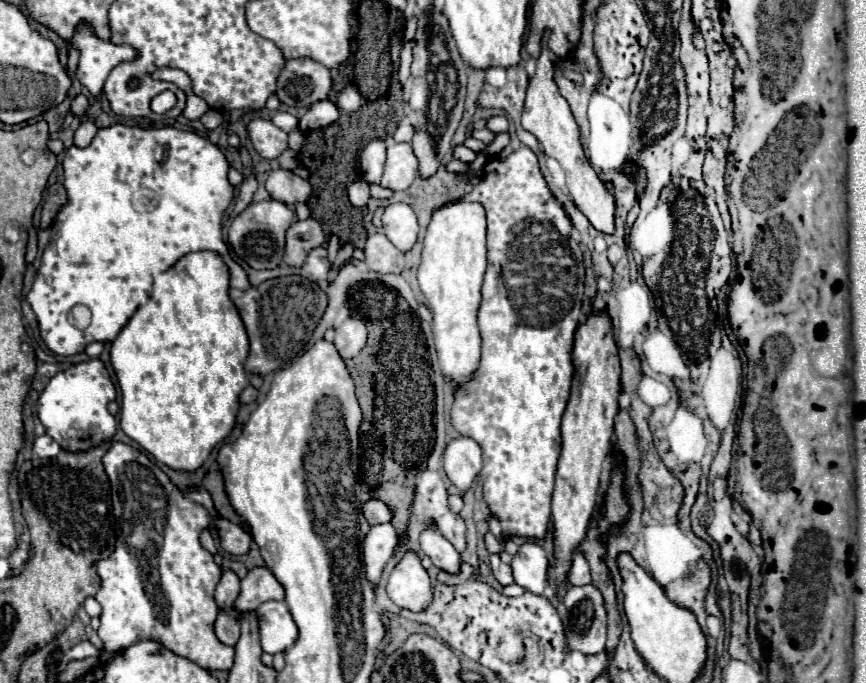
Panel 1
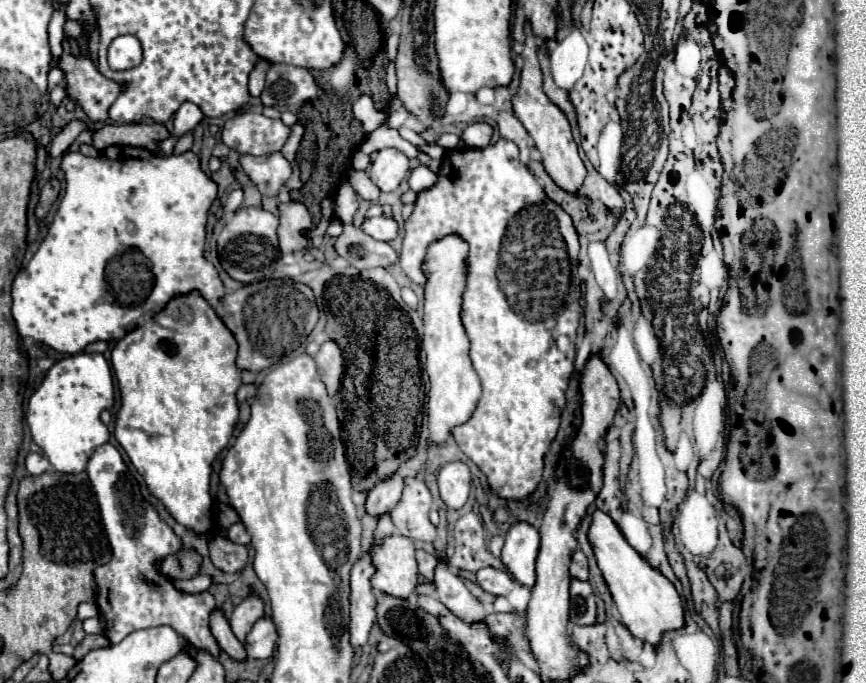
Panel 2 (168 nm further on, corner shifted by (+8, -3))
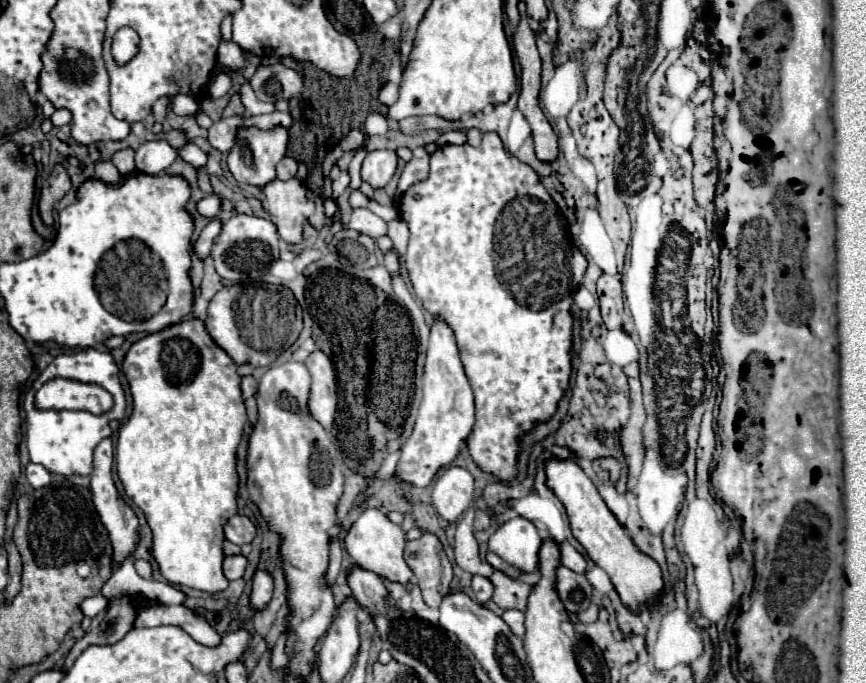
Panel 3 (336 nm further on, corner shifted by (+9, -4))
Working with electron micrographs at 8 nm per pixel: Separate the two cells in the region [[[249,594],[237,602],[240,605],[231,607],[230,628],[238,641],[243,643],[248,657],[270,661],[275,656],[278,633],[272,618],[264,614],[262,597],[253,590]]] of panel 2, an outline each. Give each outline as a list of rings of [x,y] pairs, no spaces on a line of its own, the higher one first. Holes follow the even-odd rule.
[[[253,590],[249,594],[245,599],[237,602],[240,605],[231,607],[233,612],[229,618],[230,628],[241,643],[245,642],[247,633],[252,629],[254,623],[265,617],[265,604],[262,597]]]
[[[265,616],[254,623],[243,646],[248,657],[270,661],[275,656],[277,642],[278,633],[272,618]]]

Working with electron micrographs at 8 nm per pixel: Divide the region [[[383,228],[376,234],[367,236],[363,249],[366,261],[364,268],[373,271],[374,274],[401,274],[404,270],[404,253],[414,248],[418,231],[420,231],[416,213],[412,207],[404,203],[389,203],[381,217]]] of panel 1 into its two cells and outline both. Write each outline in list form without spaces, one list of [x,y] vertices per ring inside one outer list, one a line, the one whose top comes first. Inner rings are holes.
[[[389,203],[381,217],[382,232],[403,253],[414,248],[420,231],[416,213],[404,203]]]
[[[382,231],[367,236],[363,251],[366,256],[363,266],[374,274],[397,275],[404,270],[405,254],[390,242]]]

